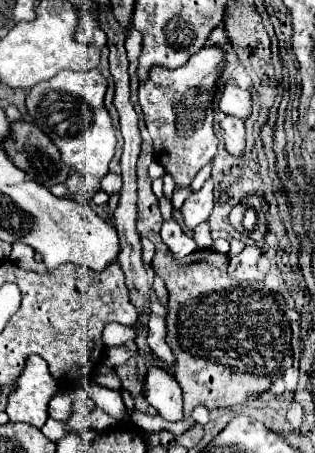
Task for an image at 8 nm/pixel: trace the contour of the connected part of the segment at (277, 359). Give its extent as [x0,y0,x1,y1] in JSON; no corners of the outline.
[127,27,293,417]

